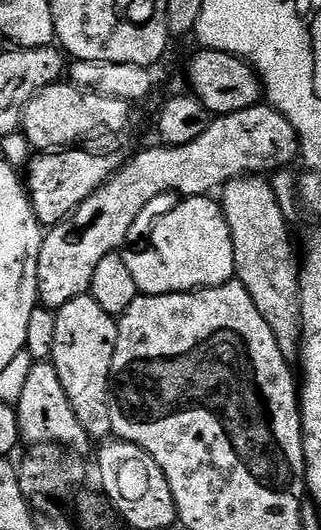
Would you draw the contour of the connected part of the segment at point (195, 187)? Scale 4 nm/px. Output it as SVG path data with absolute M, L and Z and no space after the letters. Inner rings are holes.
M266 102L212 119L205 134L193 142L185 142L185 146L158 147L137 153L92 196L85 198L68 219L54 225L44 235L37 262L42 307L57 310L65 306L65 302L73 302L73 298L88 295L101 258L122 249L139 215L166 192L176 192L179 198L206 196L214 193L214 188L215 191L222 189L224 184L239 176L278 173L286 169L283 168L286 164L297 160L301 152L297 134L293 126L289 126L289 118Z

